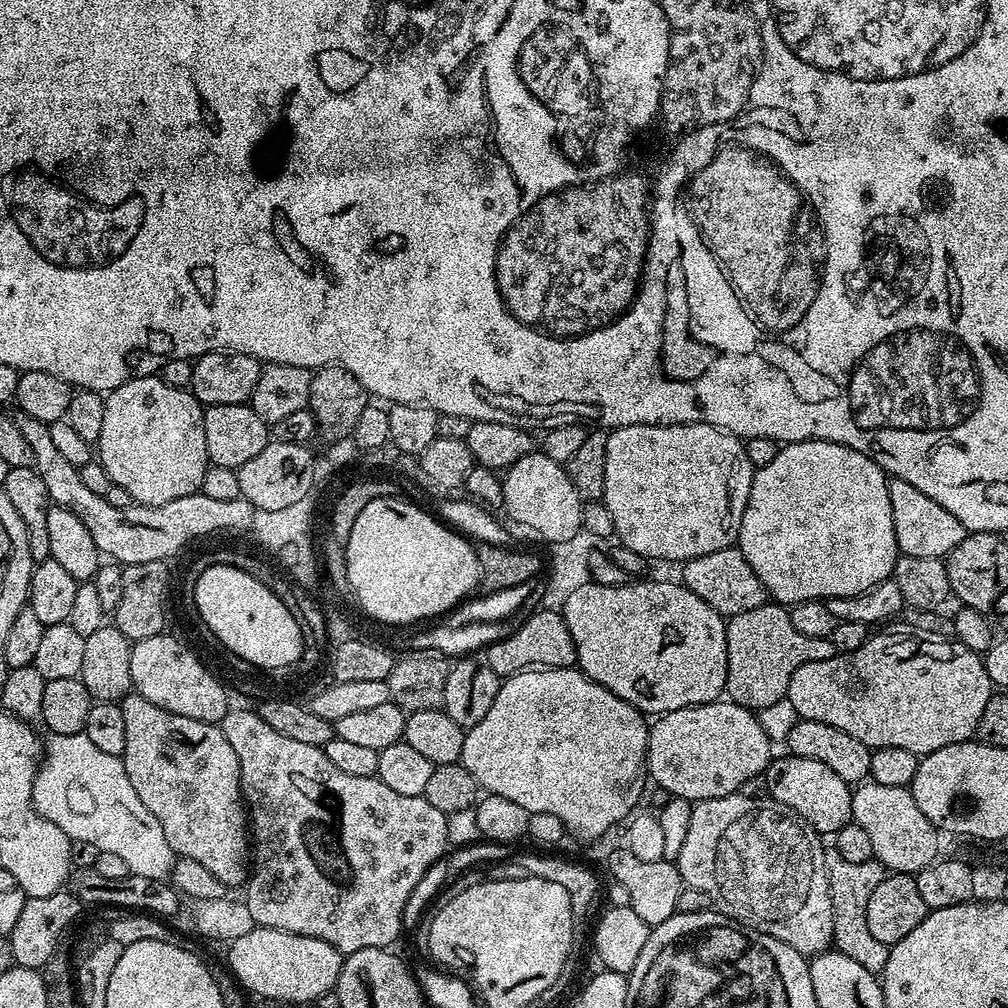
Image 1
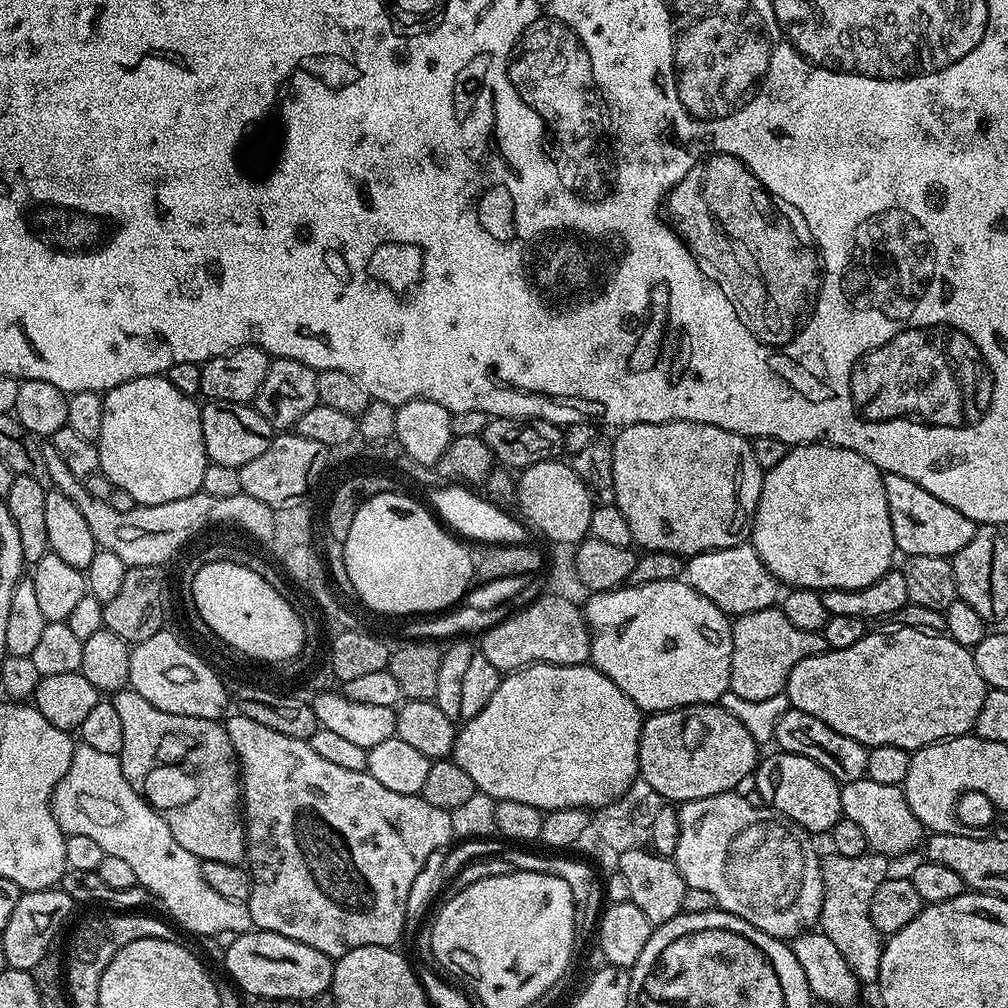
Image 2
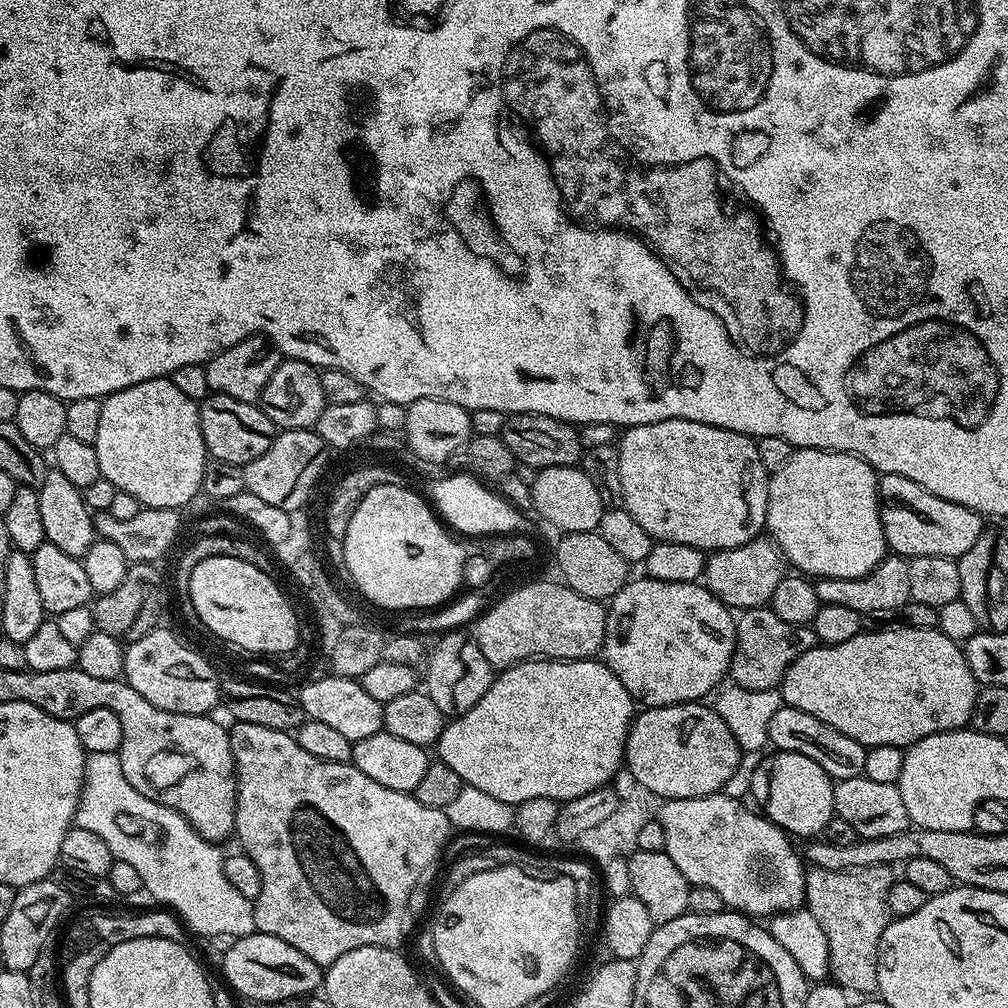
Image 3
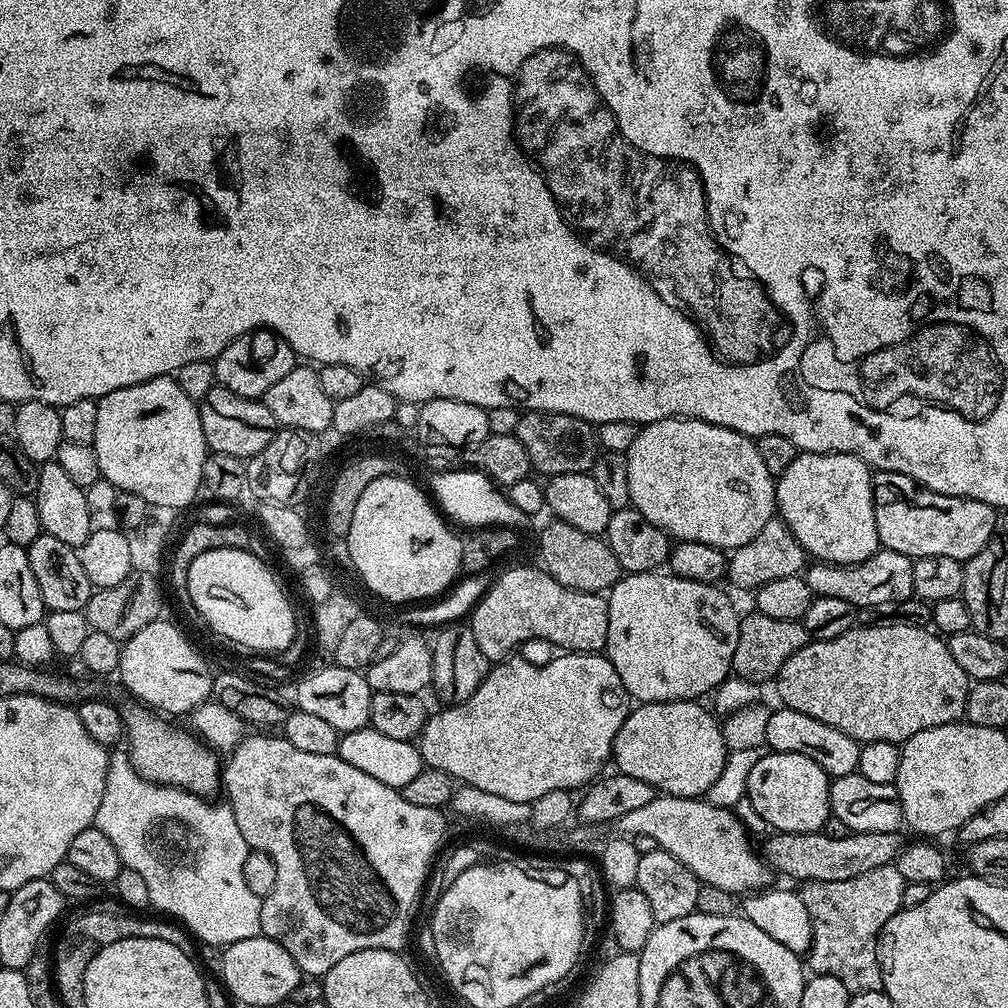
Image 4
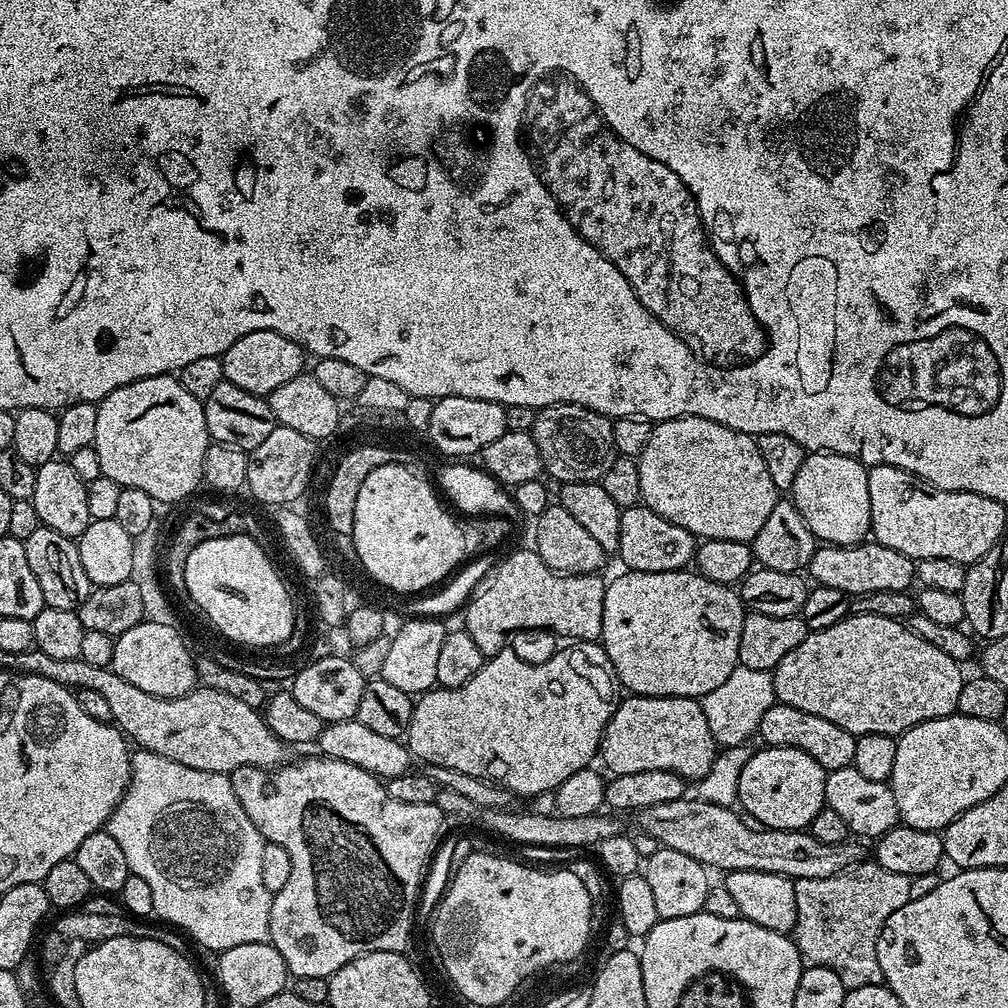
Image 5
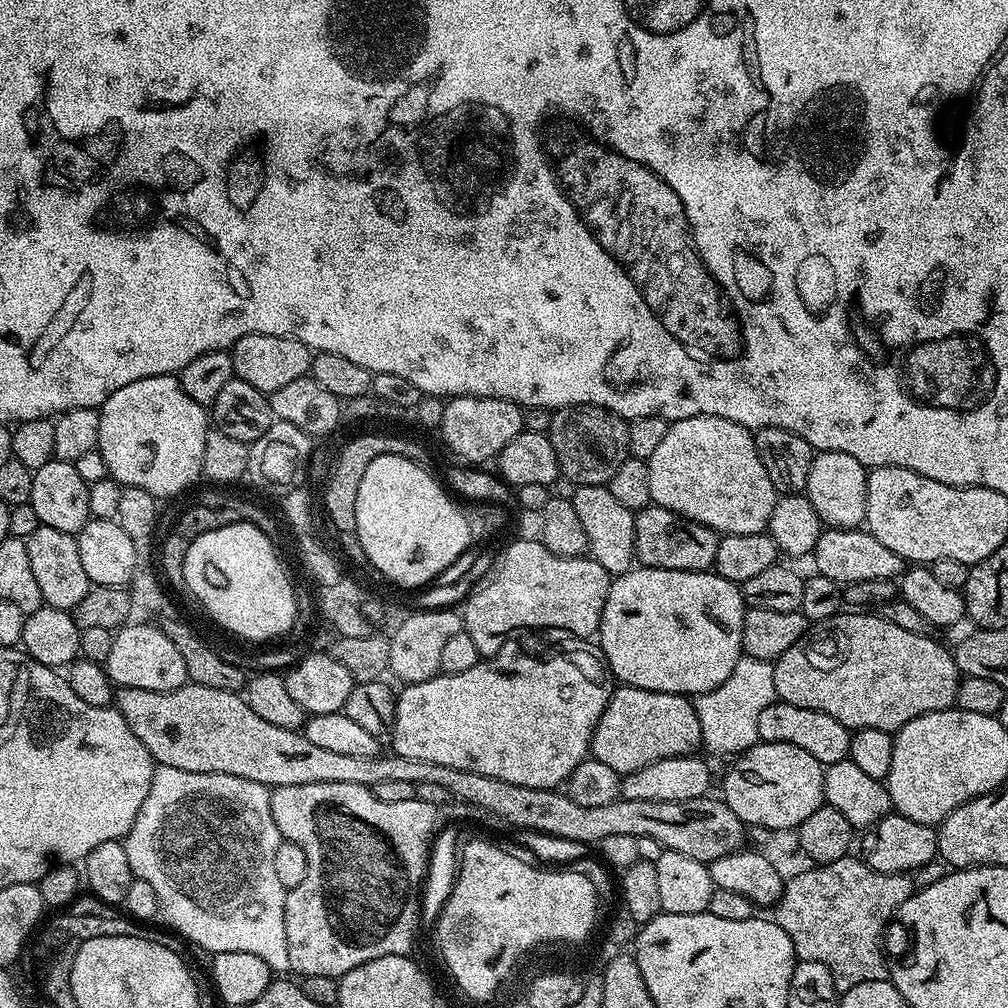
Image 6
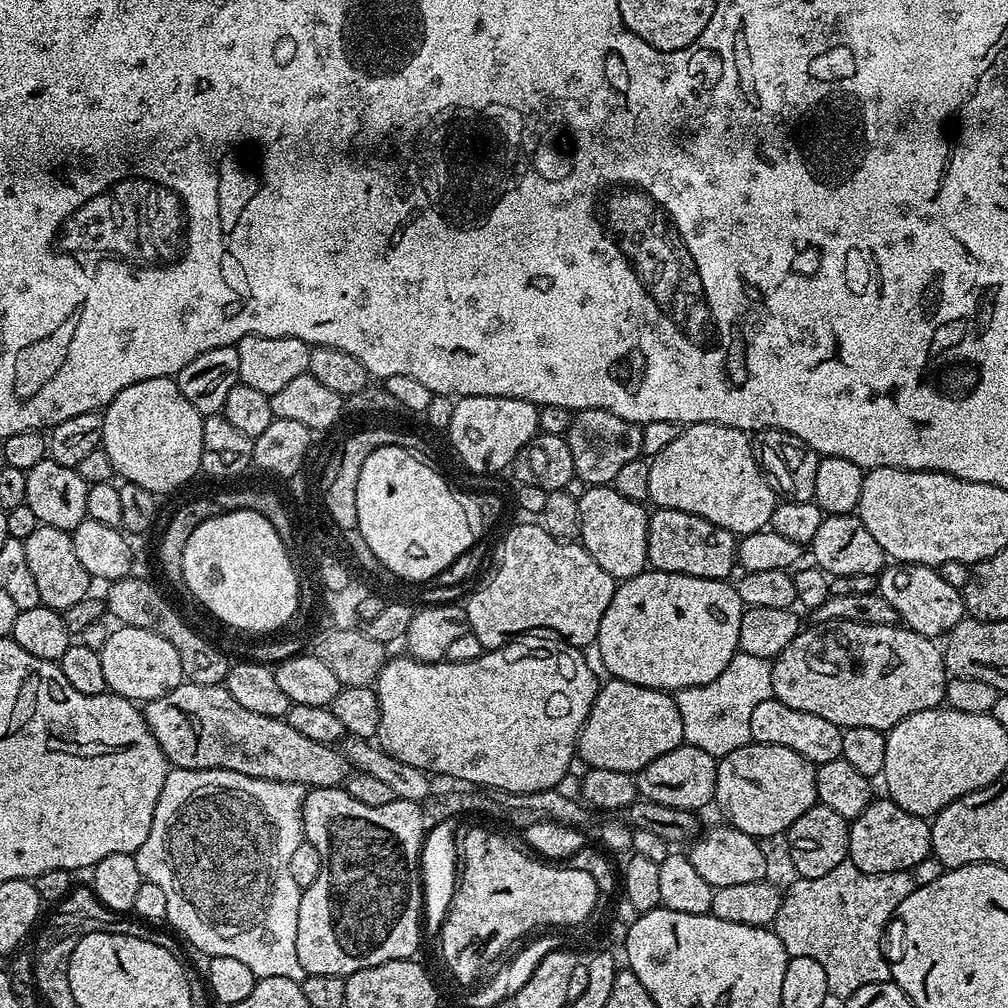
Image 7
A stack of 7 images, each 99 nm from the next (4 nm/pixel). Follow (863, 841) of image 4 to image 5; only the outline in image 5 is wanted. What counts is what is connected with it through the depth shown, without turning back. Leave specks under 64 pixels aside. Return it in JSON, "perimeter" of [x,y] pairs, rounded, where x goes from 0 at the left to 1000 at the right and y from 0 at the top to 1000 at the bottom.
{"perimeter":[[[680,792],[638,802],[630,807],[629,813],[634,824],[645,827],[645,831],[655,834],[658,840],[685,847],[685,851],[693,853],[703,862],[715,861],[718,867],[744,863],[776,867],[789,875],[796,871],[823,871],[841,861],[848,861],[858,852],[857,841],[853,838],[856,836],[848,832],[842,831],[830,837],[812,835],[805,824],[781,825],[747,819],[741,813],[734,813],[733,809],[735,807],[729,801],[712,800],[693,792]]]}

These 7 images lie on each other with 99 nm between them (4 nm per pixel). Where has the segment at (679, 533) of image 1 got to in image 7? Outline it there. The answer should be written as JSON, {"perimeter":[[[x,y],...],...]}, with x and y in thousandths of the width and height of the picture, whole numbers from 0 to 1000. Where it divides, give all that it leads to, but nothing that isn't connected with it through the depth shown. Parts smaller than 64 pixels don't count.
{"perimeter":[[[685,421],[676,424],[665,442],[646,453],[643,465],[643,496],[649,498],[651,504],[677,506],[686,512],[695,512],[700,514],[700,518],[708,518],[734,532],[743,532],[746,528],[753,528],[765,521],[772,499],[772,488],[754,463],[743,430],[734,425],[721,425],[718,421]]]}

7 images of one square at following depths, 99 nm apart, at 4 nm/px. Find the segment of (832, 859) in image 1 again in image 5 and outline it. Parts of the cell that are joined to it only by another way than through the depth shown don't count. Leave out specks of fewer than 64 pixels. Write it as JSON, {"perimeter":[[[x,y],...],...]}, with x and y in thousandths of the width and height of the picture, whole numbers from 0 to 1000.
{"perimeter":[[[854,855],[848,861],[841,861],[823,871],[796,871],[789,874],[790,918],[786,920],[784,928],[790,934],[794,951],[804,960],[815,958],[827,962],[827,966],[835,970],[838,981],[877,976],[875,958],[871,958],[871,931],[879,911],[883,911],[887,903],[899,899],[903,893],[904,874],[904,869],[887,867],[868,855]]]}

